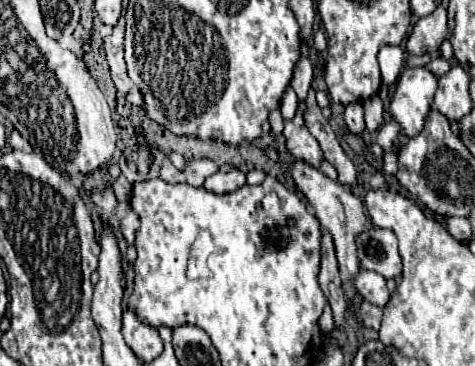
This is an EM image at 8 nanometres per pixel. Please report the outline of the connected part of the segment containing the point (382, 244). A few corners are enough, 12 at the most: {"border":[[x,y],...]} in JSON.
{"border":[[389,229],[357,237],[363,269],[393,279],[403,271],[397,237]]}

